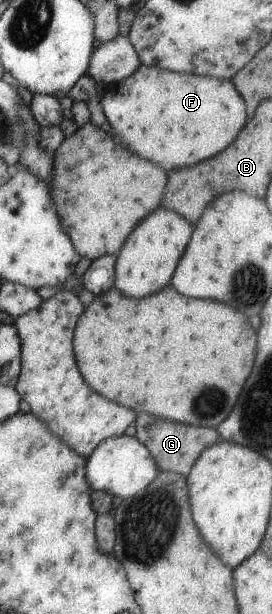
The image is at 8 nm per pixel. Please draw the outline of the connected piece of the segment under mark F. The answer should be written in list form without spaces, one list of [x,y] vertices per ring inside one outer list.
[[[138,65],[134,72],[117,83],[110,83],[99,104],[110,128],[116,136],[120,136],[122,144],[132,153],[140,154],[152,162],[162,164],[162,168],[172,166],[190,166],[198,160],[218,154],[224,146],[228,146],[247,119],[245,102],[238,94],[230,80],[216,80],[210,76],[194,76],[194,74],[176,74],[162,72],[158,68],[146,68]]]

